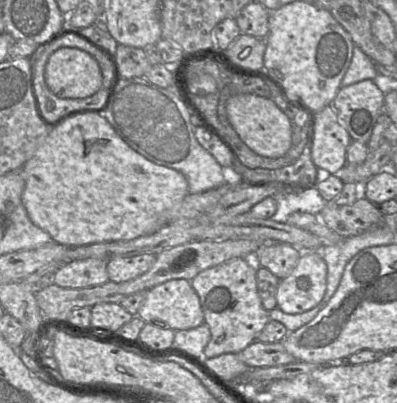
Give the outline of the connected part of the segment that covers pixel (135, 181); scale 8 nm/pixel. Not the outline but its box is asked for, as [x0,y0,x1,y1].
[20,113,189,247]

